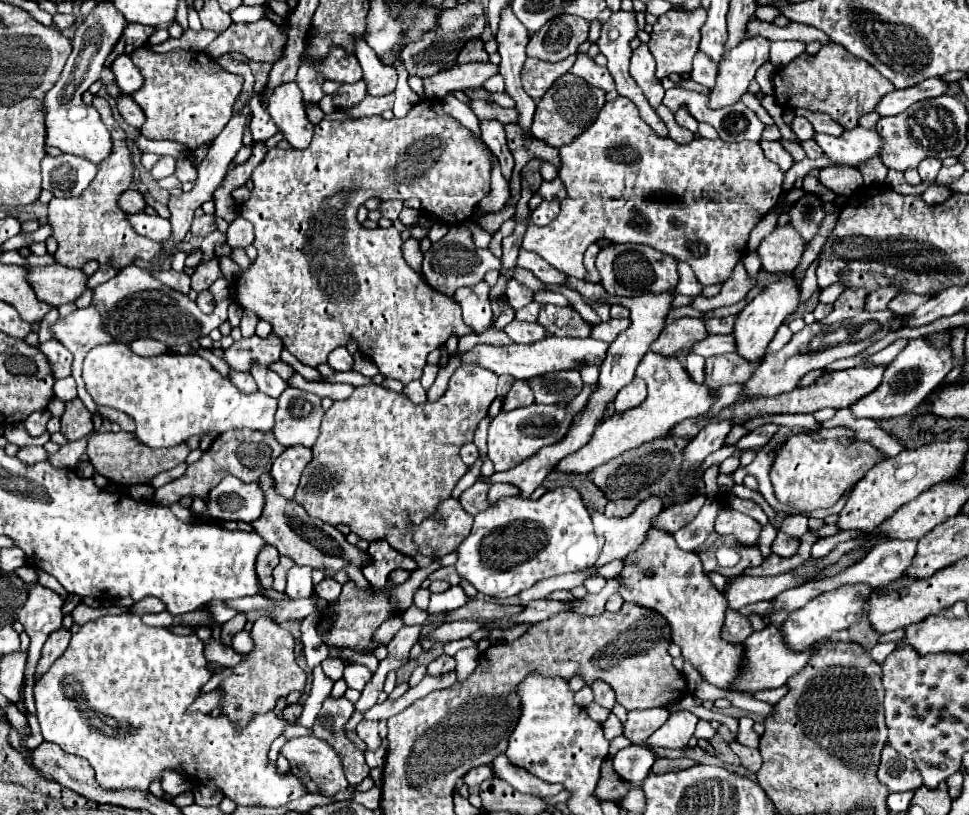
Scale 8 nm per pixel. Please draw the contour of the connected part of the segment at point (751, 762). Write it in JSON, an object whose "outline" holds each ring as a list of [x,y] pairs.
{"outline":[[[732,741],[732,743],[730,743],[730,749],[740,757],[740,761],[742,761],[744,767],[748,767],[748,769],[754,771],[754,773],[760,769],[762,757],[760,757],[760,751],[758,751],[758,749],[748,749],[748,747],[740,745],[738,741]]]}

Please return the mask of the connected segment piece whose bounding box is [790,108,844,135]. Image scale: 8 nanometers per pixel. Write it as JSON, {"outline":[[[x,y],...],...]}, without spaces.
{"outline":[[[791,108],[790,109],[795,116],[804,116],[810,123],[812,123],[812,127],[814,127],[814,131],[816,133],[828,133],[828,135],[840,135],[844,129],[836,123],[836,121],[832,121],[828,115],[824,115],[824,113],[810,113],[810,111],[806,111],[806,109],[802,108]]]}

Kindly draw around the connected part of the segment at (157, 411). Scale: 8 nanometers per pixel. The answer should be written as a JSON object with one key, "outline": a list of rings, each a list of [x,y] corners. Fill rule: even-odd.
{"outline":[[[110,343],[94,347],[82,367],[82,377],[86,391],[96,405],[114,407],[128,413],[136,421],[136,435],[148,447],[174,447],[188,437],[202,431],[230,431],[230,429],[254,429],[254,431],[272,431],[276,415],[276,399],[256,391],[254,395],[240,393],[228,379],[224,379],[206,359],[200,355],[172,355],[164,353],[158,357],[138,357],[124,343]]]}

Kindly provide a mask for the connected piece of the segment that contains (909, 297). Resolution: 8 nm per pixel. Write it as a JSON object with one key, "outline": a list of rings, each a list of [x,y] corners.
{"outline":[[[902,293],[892,299],[888,309],[897,315],[908,315],[930,299],[929,295],[916,295],[914,293]]]}

